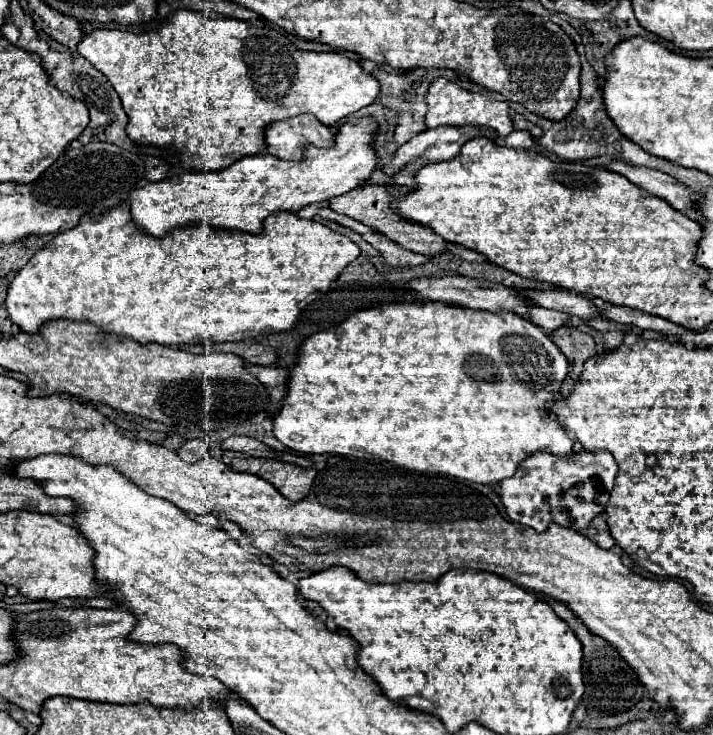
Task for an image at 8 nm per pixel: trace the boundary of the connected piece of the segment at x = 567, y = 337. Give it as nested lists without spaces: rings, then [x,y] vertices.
[[[561,327],[561,329],[555,329],[551,333],[551,339],[553,343],[563,351],[563,355],[567,357],[569,361],[569,375],[565,379],[565,385],[563,385],[563,395],[567,397],[569,395],[569,389],[573,387],[573,383],[581,377],[581,371],[583,371],[583,365],[589,357],[595,357],[597,351],[595,351],[595,341],[591,335],[585,335],[581,331],[577,331],[575,327]]]

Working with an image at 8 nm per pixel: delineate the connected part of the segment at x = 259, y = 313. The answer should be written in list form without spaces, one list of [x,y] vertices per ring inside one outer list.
[[[123,203],[107,215],[83,215],[77,227],[57,233],[53,241],[37,251],[15,275],[5,305],[11,321],[27,335],[39,333],[47,321],[69,319],[93,323],[103,333],[123,335],[141,345],[153,341],[167,346],[243,341],[257,337],[265,329],[267,333],[293,329],[299,313],[321,293],[327,293],[329,283],[333,283],[339,271],[357,259],[359,253],[359,247],[349,237],[289,211],[271,213],[259,235],[195,225],[175,229],[167,237],[157,239],[141,233],[131,223],[129,207]]]

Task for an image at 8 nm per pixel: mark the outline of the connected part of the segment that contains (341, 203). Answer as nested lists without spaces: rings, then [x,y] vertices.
[[[363,183],[359,187],[355,187],[353,191],[345,193],[345,195],[339,195],[335,199],[329,201],[329,207],[335,209],[337,213],[343,213],[343,215],[349,215],[353,219],[357,219],[359,223],[367,225],[367,227],[373,227],[373,229],[379,229],[379,233],[383,233],[385,237],[389,237],[391,241],[399,243],[401,247],[413,251],[413,253],[423,253],[427,257],[437,257],[441,253],[447,253],[449,249],[449,243],[443,241],[441,237],[437,237],[431,229],[427,229],[425,225],[419,225],[419,223],[413,223],[413,221],[405,221],[403,217],[399,217],[393,209],[391,209],[391,203],[403,195],[407,195],[411,189],[409,187],[399,187],[399,185],[391,185],[391,189],[387,185],[371,185],[371,183]]]

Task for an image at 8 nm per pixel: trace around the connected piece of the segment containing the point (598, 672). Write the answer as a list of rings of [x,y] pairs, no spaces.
[[[543,597],[553,609],[555,613],[567,621],[567,625],[577,633],[577,639],[583,645],[583,681],[585,681],[585,695],[583,695],[583,707],[587,709],[587,717],[589,719],[605,719],[605,717],[617,717],[617,715],[625,715],[631,709],[635,709],[635,705],[641,701],[643,697],[643,685],[637,679],[637,675],[633,675],[633,669],[619,657],[619,653],[609,647],[609,643],[593,633],[587,631],[587,627],[559,601],[551,599],[551,597]]]

